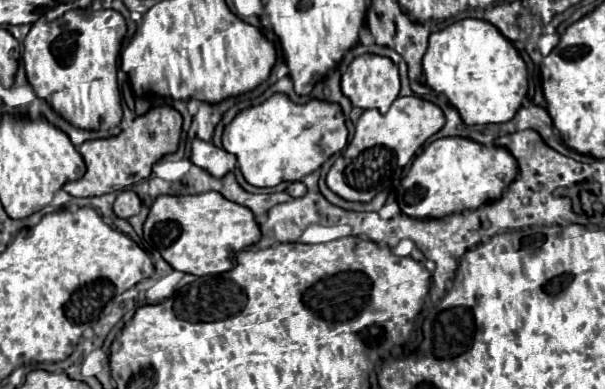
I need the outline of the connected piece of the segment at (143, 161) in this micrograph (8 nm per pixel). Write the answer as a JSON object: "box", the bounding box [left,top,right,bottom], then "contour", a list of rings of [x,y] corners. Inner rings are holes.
{"box":[63,104,181,196],"contour":[[[163,104],[151,108],[143,116],[137,116],[131,126],[121,130],[117,136],[83,142],[79,146],[79,152],[87,164],[87,172],[81,180],[67,182],[63,190],[71,196],[101,196],[109,192],[119,192],[149,178],[151,166],[165,154],[173,154],[179,148],[181,122],[181,114],[173,106]]]}

